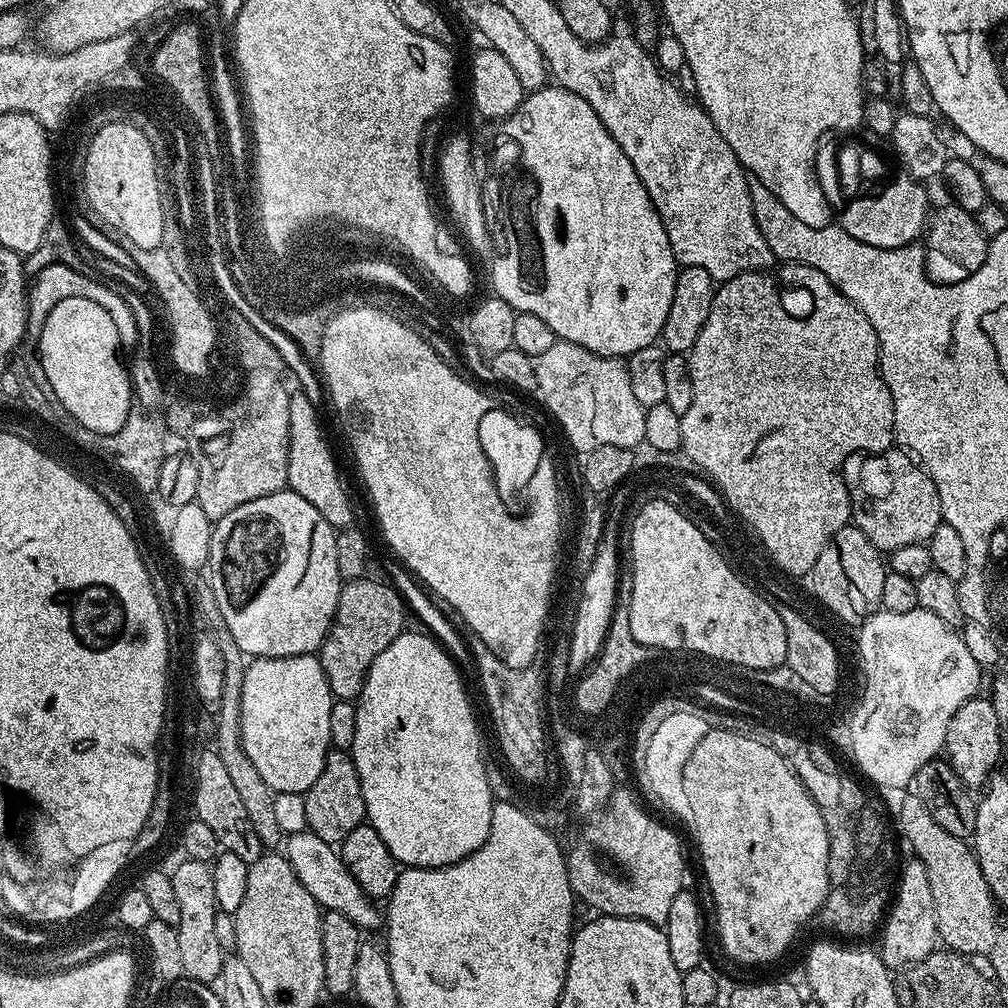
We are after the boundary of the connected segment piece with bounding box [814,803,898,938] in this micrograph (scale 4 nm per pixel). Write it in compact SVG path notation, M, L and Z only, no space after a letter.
M873 803L860 818L848 820L848 832L852 838L852 858L848 874L842 882L828 884L828 897L814 917L815 923L820 923L828 931L825 933L833 937L852 938L848 936L868 936L872 931L876 932L881 927L893 899L894 885L898 880L897 837L890 820L888 825L887 818L879 810Z

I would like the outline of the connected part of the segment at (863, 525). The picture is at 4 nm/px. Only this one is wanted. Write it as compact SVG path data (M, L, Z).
M904 450L868 454L861 460L864 461L860 464L860 477L856 480L856 488L854 484L850 492L852 497L851 523L860 528L862 534L866 534L866 538L870 538L873 546L879 548L884 554L898 550L898 546L922 544L930 539L934 530L938 530L938 526L942 522L942 506L938 498L938 490L923 467Z

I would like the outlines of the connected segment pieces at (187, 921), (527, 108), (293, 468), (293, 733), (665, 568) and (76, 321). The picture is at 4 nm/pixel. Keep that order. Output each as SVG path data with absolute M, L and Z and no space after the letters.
M181 859L181 864L176 869L171 869L170 875L174 882L174 894L178 898L178 922L175 930L178 934L178 951L182 953L182 970L187 979L197 980L198 985L211 985L212 980L217 977L226 959L225 949L218 942L218 933L214 931L214 918L218 911L216 899L214 898L214 878L211 867L203 860Z
M545 86L529 91L518 110L514 110L502 121L502 128L504 141L492 160L492 173L486 176L486 183L483 185L486 226L492 229L491 291L501 296L516 313L525 312L542 318L542 322L546 322L546 326L554 330L557 340L574 342L599 356L627 358L638 350L657 343L664 330L666 314L670 314L670 302L674 302L678 265L674 250L670 250L670 238L666 238L662 218L658 218L650 202L650 194L646 194L646 186L642 186L642 178L638 178L638 170L634 170L630 158L622 154L622 146L614 142L610 130L606 130L598 114L590 110L590 102L559 86Z
M294 382L288 384L290 398L290 438L288 439L288 483L287 487L297 492L334 529L353 527L352 500L348 488L340 477L340 468L332 457L332 448L324 437L320 416L312 405L312 400Z
M319 655L261 656L247 665L241 692L241 746L273 793L303 794L310 786L314 786L318 774L322 774L322 766L332 743L330 710L333 699L332 688L320 665Z
M652 500L639 505L640 509L636 512L636 517L632 520L632 597L630 598L630 630L638 642L642 642L646 647L659 648L661 650L683 650L683 651L704 651L712 658L726 658L726 662L740 660L742 667L750 669L770 669L783 665L786 661L786 626L782 626L779 607L771 604L764 596L759 596L742 577L735 567L729 572L724 572L728 564L720 564L716 560L716 555L721 549L717 545L712 545L708 541L707 531L692 520L689 520L684 512L674 510L668 501Z
M66 298L49 312L42 327L38 356L43 379L58 402L86 430L112 435L127 422L133 401L129 369L120 361L122 345L114 321L99 304L85 298Z

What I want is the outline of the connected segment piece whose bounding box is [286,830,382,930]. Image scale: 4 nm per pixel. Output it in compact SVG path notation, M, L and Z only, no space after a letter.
M307 830L291 833L287 837L286 846L287 842L286 855L290 866L294 866L294 874L298 874L298 882L302 882L306 890L310 890L310 894L319 902L321 909L346 914L346 918L353 920L361 930L376 928L379 924L381 927L381 909L379 912L376 909L379 907L362 891L358 882L354 882L350 870L346 870L344 859L333 845L322 842L318 834Z

